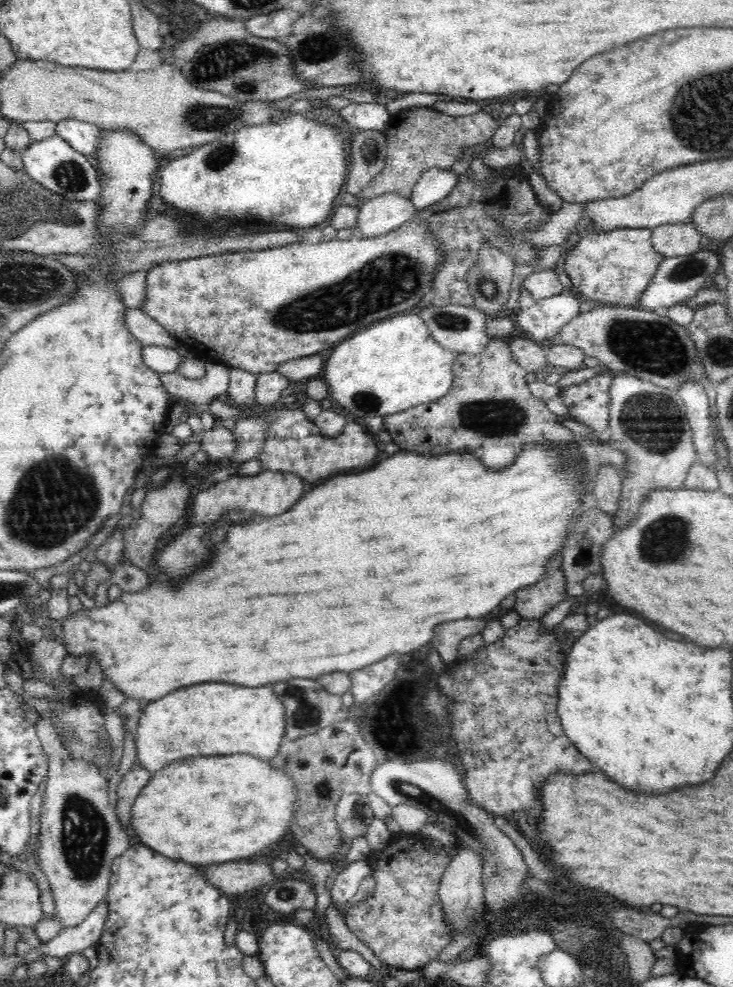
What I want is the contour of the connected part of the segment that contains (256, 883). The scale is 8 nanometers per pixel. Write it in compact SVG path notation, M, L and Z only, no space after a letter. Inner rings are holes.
M261 861L211 864L203 872L206 881L227 896L242 894L251 889L266 889L280 878L274 876L270 864Z

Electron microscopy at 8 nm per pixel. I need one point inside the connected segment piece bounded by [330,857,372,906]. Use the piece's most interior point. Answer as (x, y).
(344, 887)

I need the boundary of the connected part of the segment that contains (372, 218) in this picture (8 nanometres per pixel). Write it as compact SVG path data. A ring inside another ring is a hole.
M394 193L381 194L359 207L355 232L364 238L384 236L404 226L416 211L410 198Z

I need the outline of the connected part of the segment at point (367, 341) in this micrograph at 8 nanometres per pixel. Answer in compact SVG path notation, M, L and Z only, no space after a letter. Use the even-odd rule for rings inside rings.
M406 311L396 314L394 318L382 320L372 324L368 330L358 332L346 340L337 343L320 378L326 381L329 394L344 407L350 418L368 416L383 416L399 413L414 406L437 402L448 394L452 386L454 373L452 372L456 354L440 346L422 321L418 313Z

